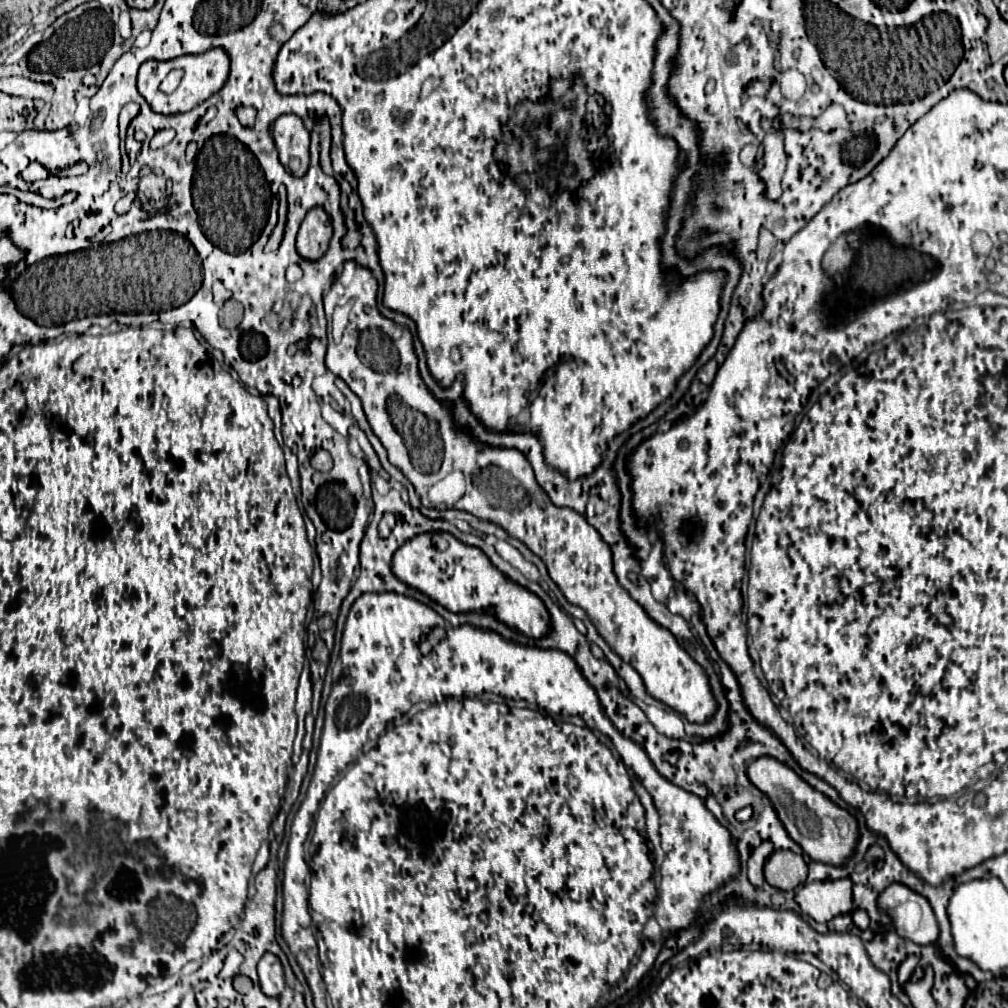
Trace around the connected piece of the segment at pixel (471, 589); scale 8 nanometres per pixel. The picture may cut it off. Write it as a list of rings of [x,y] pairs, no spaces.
[[[419,533],[405,545],[401,545],[393,555],[393,573],[403,583],[423,591],[449,611],[495,611],[495,615],[499,615],[503,623],[535,639],[539,639],[539,635],[547,631],[549,615],[537,595],[527,591],[525,587],[511,583],[501,571],[493,567],[493,563],[481,549],[463,545],[451,533],[441,535],[443,541],[447,541],[445,549],[437,549],[435,545],[439,533]]]

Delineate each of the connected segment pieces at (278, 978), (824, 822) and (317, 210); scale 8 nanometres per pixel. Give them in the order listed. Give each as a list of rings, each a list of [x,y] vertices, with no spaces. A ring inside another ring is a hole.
[[[265,953],[257,965],[259,971],[259,983],[261,983],[261,991],[267,997],[279,997],[285,991],[285,977],[283,977],[283,967],[281,961],[271,955]]]
[[[773,757],[757,759],[757,761],[749,763],[747,775],[753,781],[753,785],[769,797],[769,801],[771,801],[773,809],[777,811],[777,817],[783,823],[783,827],[787,829],[789,837],[797,845],[801,845],[801,849],[811,859],[815,859],[819,863],[831,863],[831,865],[839,865],[839,863],[847,861],[847,855],[851,855],[851,851],[855,849],[857,821],[845,809],[837,807],[829,797],[825,797],[823,793],[819,793],[811,785],[807,785],[791,767],[783,765],[781,761],[773,759]],[[837,819],[845,819],[849,823],[847,837],[839,835]]]
[[[313,207],[299,229],[297,235],[297,251],[305,259],[319,259],[329,247],[329,239],[333,235],[333,225],[323,207]]]

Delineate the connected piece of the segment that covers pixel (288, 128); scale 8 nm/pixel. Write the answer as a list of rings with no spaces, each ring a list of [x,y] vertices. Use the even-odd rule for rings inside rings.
[[[281,115],[273,123],[273,141],[277,145],[279,161],[289,167],[295,163],[297,175],[309,169],[309,131],[297,115]]]

